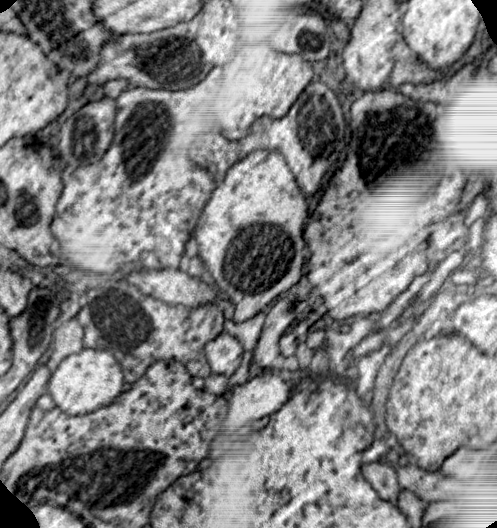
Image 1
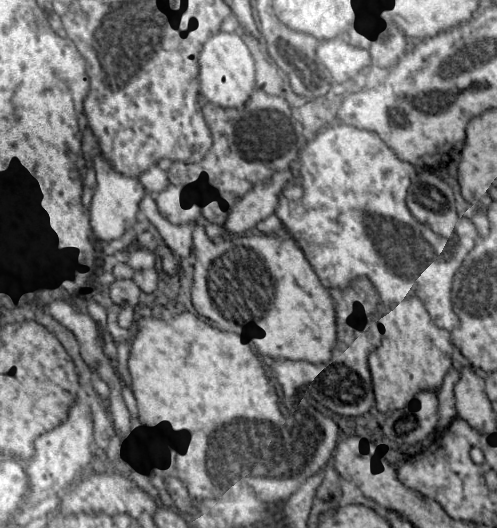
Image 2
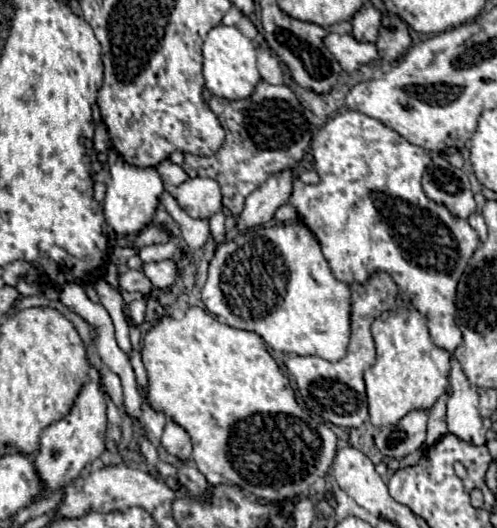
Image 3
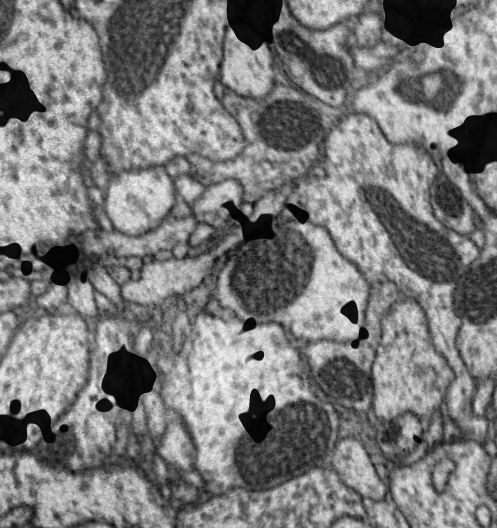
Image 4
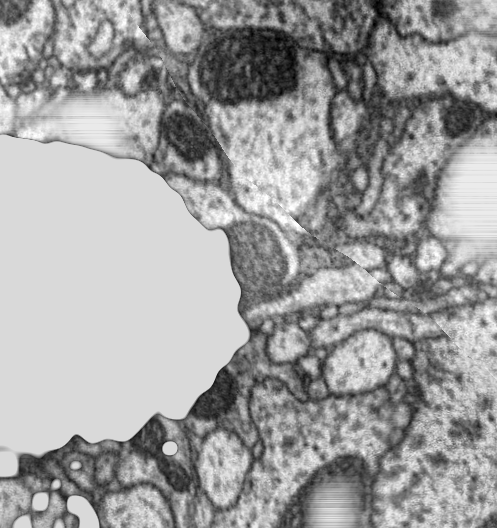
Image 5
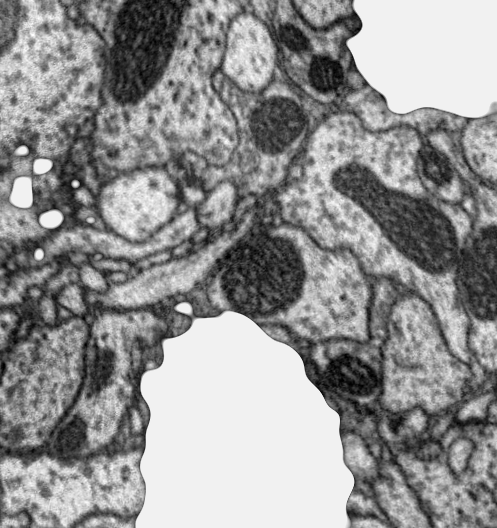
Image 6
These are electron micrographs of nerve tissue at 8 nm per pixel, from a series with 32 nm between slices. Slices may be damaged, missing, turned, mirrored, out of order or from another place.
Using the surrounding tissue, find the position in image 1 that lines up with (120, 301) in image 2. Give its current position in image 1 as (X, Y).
(330, 340)

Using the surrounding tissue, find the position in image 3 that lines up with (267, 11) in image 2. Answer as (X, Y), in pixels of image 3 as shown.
(267, 1)

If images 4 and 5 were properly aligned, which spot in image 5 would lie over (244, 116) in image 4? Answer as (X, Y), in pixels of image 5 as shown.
(243, 416)

